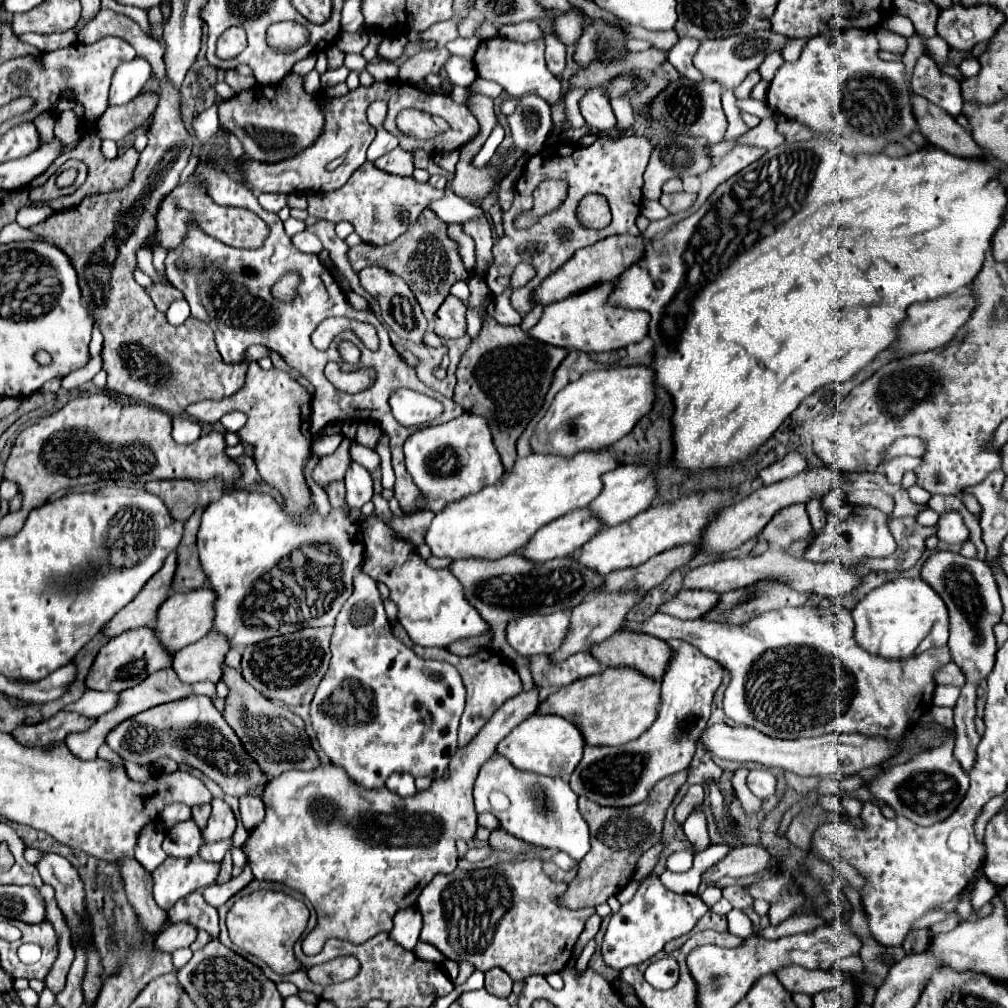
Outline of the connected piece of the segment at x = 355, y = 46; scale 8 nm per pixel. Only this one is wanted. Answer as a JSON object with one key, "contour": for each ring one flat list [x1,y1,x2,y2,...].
{"contour":[[342,32,336,40,336,46,342,52,362,52,362,48,368,44,368,34,366,32]]}

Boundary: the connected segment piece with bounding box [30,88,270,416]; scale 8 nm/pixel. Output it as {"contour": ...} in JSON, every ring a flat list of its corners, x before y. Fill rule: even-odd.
{"contour":[[162,88,160,92,160,102,158,102,158,108,156,108,156,114,154,114,154,120,152,120,152,126,148,130,148,146,144,148,144,152,140,154,140,160,138,160,138,166,132,174,132,180,112,192,102,192,102,194,92,194,92,196,86,196,76,208,70,208,70,210,62,210,62,212,56,212,54,216,50,216,46,222,40,222,36,226,32,226,30,230,34,230,36,234,40,234,46,242,52,242,56,244,58,248,62,248,68,258,72,260,76,272,78,272,78,280,80,280,80,290,82,290,82,296,84,296,84,302,88,304,88,308,92,308,92,314,94,314,94,320,100,324,100,330,104,334,104,370,108,372,108,388,114,390,114,392,122,392,126,396,132,396,136,400,142,400,150,406,156,406,164,412,168,412,170,416,180,416,188,404,194,404,194,402,200,402,200,400,222,400,226,396,232,396,236,394,240,388,242,388,242,380,246,380,246,370,248,370,248,364,252,360,259,360,264,356,270,356,270,349,261,345,251,346,244,358,244,362,238,362,238,364,226,364,216,348,216,342,214,342,214,334,212,334,212,328,208,324,204,324,202,320,198,318,188,318,182,326,168,326,168,320,166,320,166,314,158,312,154,302,150,300,150,296,146,294,146,290,134,280,134,270,138,268,138,262,136,262,136,252,146,248,150,244,150,238,152,238,152,232,156,232,156,212,158,212,158,206,160,202,176,188,178,184,178,176,182,172,182,168,186,166,188,158,190,158,190,152,192,152,192,136,186,132,182,120,180,120,180,92,172,92,172,88]]}

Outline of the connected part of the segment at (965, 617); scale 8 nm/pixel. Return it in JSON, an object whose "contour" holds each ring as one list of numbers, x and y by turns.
{"contour":[[934,552,926,562,924,562,924,568,922,568,922,580,928,582,938,594,940,598,944,600,948,612,950,612,950,640,948,640,948,648,950,648,950,656,952,656,952,662,956,662,956,666,964,672,966,676,966,684,962,686,962,694,954,706,954,724,956,724,956,744,954,744,954,758,960,762,960,766,968,772,974,762,976,762,976,746,980,742,978,734,976,734,976,728,974,728,974,716,972,714,962,714,962,712,968,712,966,708,974,708,976,706,976,688,978,688,978,682,988,678,988,674,992,672,992,666,994,666,994,660,992,656,996,654,996,638,994,638,994,626,1002,620,1002,600,1000,600,1000,594,998,594,998,584,992,576,992,572,988,570,988,564,982,562,982,560,976,560,976,558,964,558,960,554,952,554,952,552]]}

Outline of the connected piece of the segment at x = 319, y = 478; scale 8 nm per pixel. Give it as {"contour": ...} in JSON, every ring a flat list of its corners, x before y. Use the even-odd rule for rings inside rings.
{"contour":[[346,438,346,440,342,440,342,444,336,448,334,454,320,458,318,466,316,466,314,472,312,472,312,478,314,478,320,486,328,484,328,480,340,480,340,478,344,478,348,466,352,464,350,444,352,444,352,440]]}

